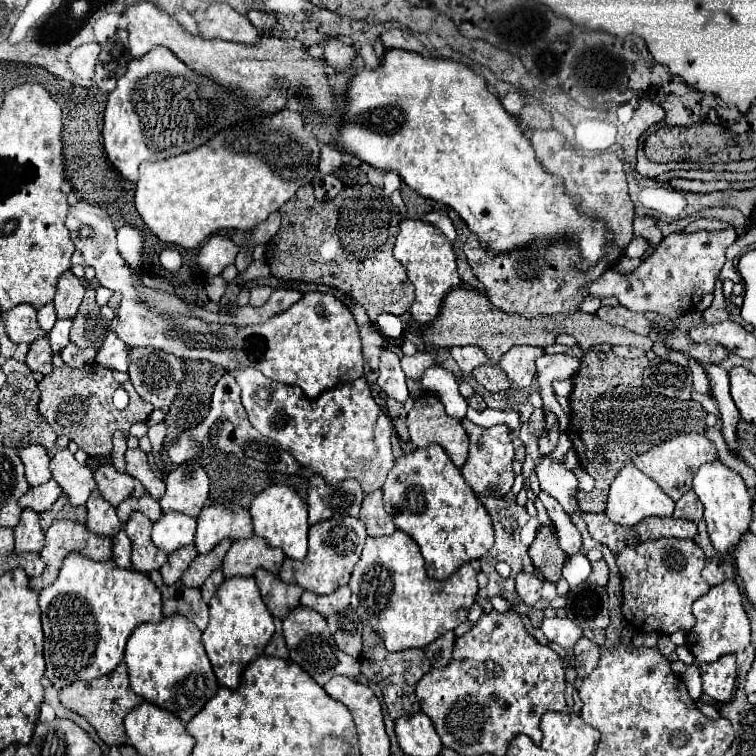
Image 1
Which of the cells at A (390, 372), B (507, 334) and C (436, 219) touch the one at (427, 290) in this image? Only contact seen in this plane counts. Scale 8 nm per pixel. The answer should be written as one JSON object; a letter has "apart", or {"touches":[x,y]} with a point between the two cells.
{"A":"apart","B":{"touches":[442,302]},"C":{"touches":[438,229]}}

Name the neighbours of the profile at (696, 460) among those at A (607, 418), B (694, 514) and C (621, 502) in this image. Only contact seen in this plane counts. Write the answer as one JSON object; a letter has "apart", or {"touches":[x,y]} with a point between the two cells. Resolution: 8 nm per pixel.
{"A":{"touches":[665,441]},"B":{"touches":[684,494]},"C":{"touches":[653,480]}}

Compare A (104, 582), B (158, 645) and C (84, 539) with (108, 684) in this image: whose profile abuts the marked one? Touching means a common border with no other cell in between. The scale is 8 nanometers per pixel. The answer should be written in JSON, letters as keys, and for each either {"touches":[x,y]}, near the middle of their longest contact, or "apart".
{"A":{"touches":[92,679]},"B":{"touches":[129,682]},"C":"apart"}

